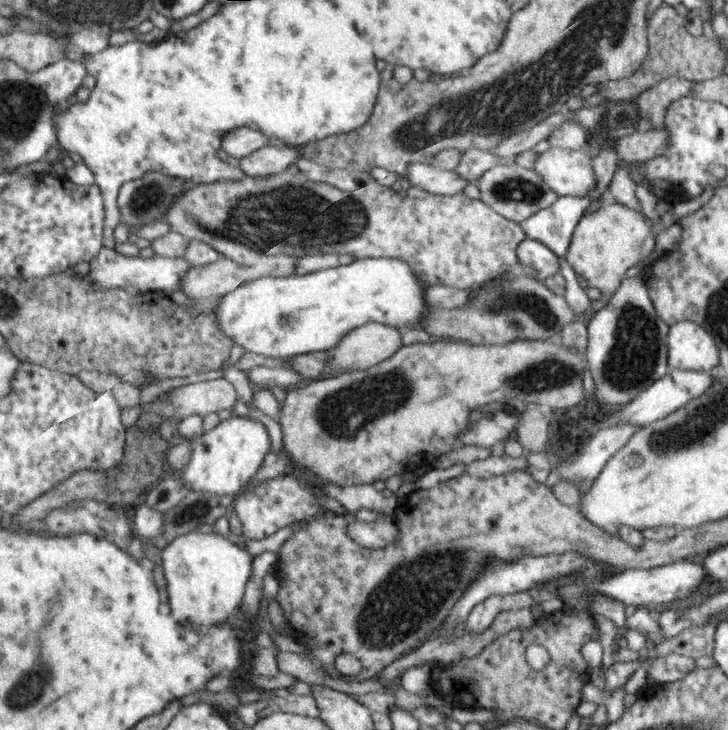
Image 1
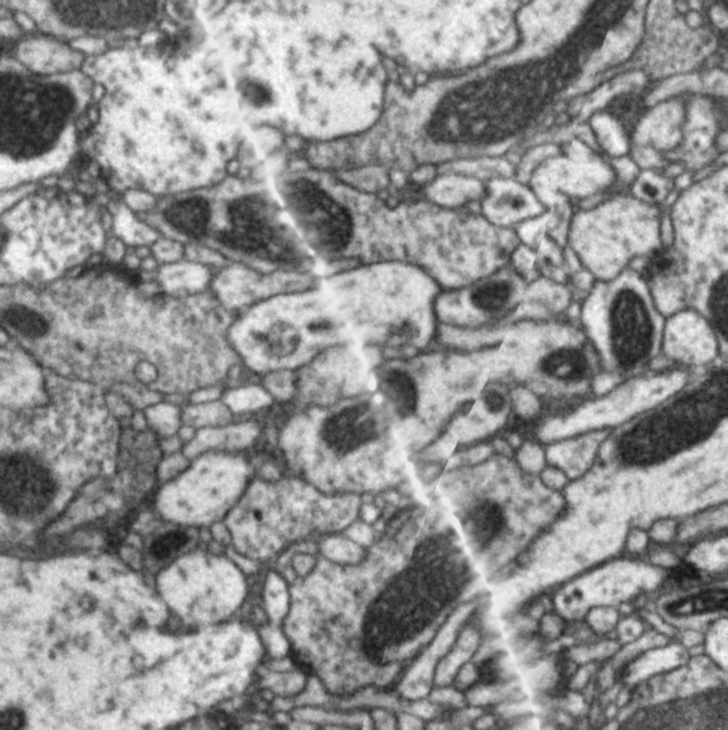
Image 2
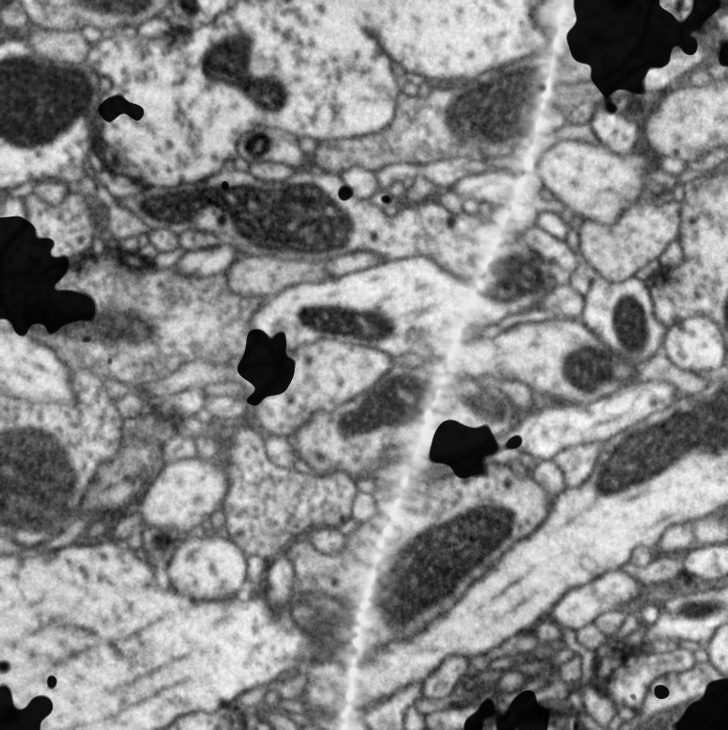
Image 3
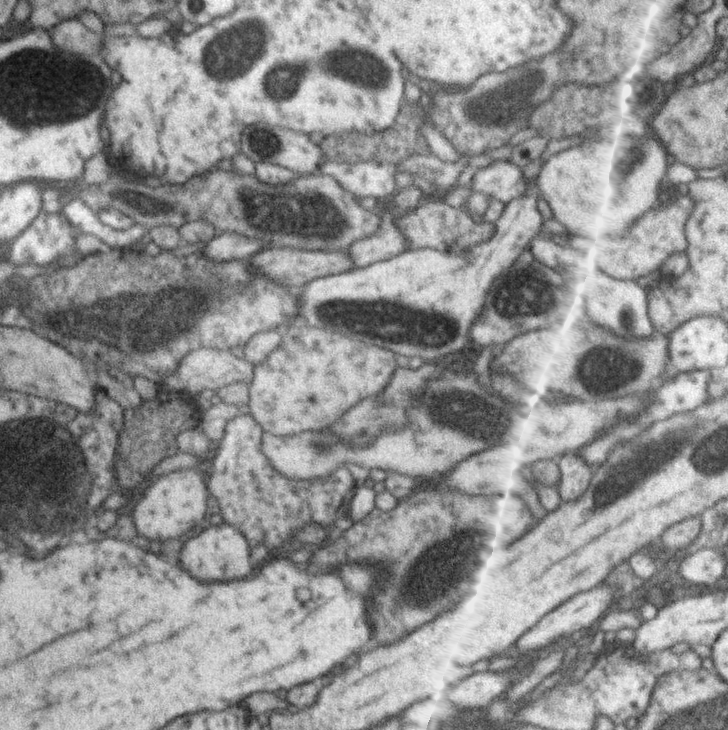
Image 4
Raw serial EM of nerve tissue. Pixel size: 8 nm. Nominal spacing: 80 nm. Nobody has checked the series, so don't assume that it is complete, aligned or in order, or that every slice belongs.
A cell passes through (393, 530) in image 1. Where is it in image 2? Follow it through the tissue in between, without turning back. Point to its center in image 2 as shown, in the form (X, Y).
(338, 549)

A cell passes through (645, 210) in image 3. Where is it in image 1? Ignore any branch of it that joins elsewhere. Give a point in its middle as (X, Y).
(606, 242)

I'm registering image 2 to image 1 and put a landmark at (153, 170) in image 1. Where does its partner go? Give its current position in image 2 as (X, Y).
(160, 179)

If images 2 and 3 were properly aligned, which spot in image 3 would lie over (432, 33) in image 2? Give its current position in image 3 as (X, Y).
(436, 36)

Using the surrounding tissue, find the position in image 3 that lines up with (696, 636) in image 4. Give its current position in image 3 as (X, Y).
(697, 633)

